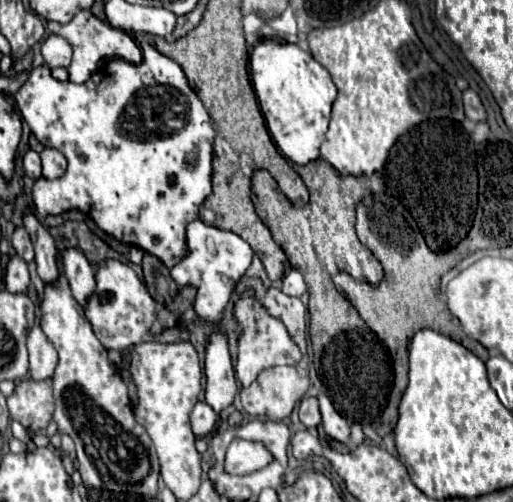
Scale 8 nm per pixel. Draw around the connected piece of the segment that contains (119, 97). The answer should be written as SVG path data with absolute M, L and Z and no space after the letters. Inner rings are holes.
M143 36L136 37L136 40L138 40L138 44L142 50L142 61L138 65L130 63L130 61L124 61L124 59L110 59L104 69L96 71L82 85L72 83L72 81L58 81L58 79L54 79L52 73L50 73L50 67L46 67L46 65L34 67L30 71L28 81L16 93L16 107L18 107L20 115L22 115L22 119L32 129L32 133L36 135L36 139L44 147L52 147L52 149L60 151L68 159L68 169L66 169L66 173L60 179L54 179L54 181L50 181L50 179L38 179L34 183L34 187L32 187L32 201L34 201L36 215L42 219L46 215L62 215L62 213L66 213L70 209L80 209L82 213L88 213L94 219L94 223L104 233L112 235L114 239L118 239L122 243L140 247L142 251L158 257L168 269L172 269L186 255L186 225L198 217L200 205L204 203L204 199L212 191L212 143L214 143L214 127L212 127L210 115L204 109L202 101L198 99L198 95L188 85L182 67L176 61L172 61L170 57L162 55L158 49L154 49ZM170 177L176 177L176 187L168 185Z

